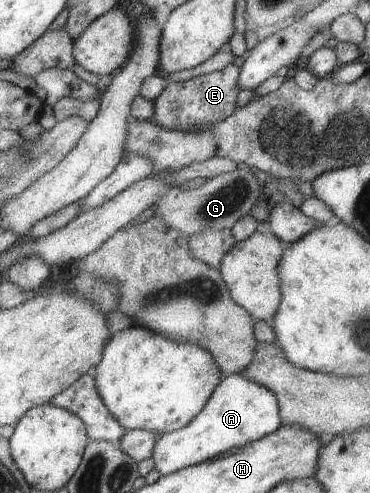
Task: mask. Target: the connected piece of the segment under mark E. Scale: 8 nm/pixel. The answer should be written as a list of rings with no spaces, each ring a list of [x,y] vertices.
[[[233,63],[222,70],[200,75],[188,81],[172,81],[164,91],[153,101],[154,116],[167,130],[180,128],[183,132],[194,130],[197,126],[207,128],[231,116],[237,108],[238,76],[240,68]]]

